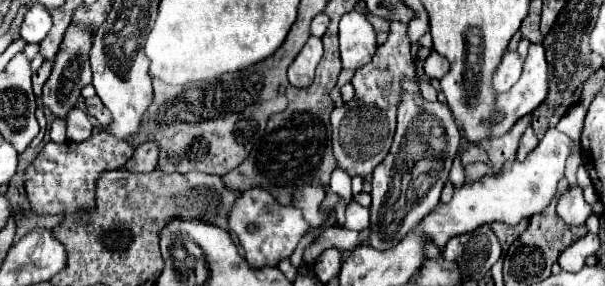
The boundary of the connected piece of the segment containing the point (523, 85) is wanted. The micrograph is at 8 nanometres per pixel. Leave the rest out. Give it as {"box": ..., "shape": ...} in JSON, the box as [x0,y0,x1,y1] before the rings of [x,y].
{"box":[493,43,549,137],"shape":[[[535,43],[529,47],[529,55],[525,61],[525,71],[517,85],[513,85],[507,93],[497,95],[495,107],[505,115],[499,125],[493,127],[493,135],[499,137],[507,133],[521,117],[533,113],[549,93],[547,79],[547,61],[543,45]]]}

